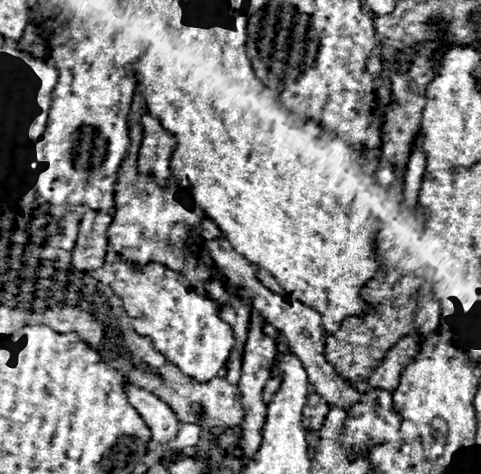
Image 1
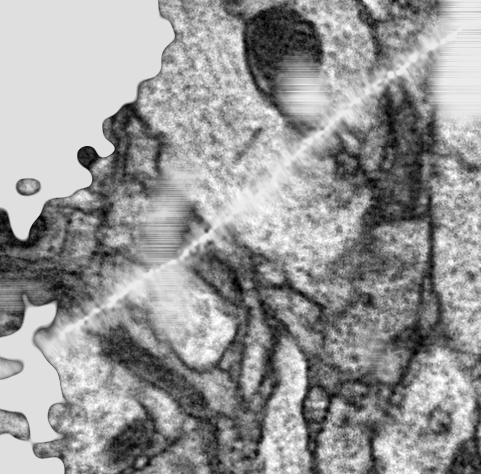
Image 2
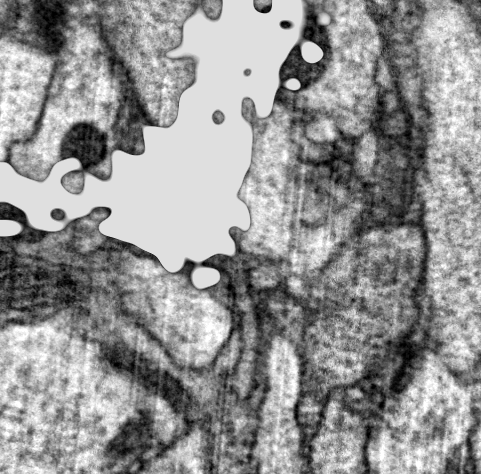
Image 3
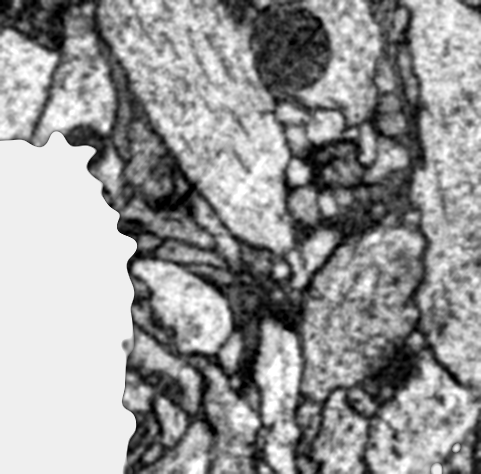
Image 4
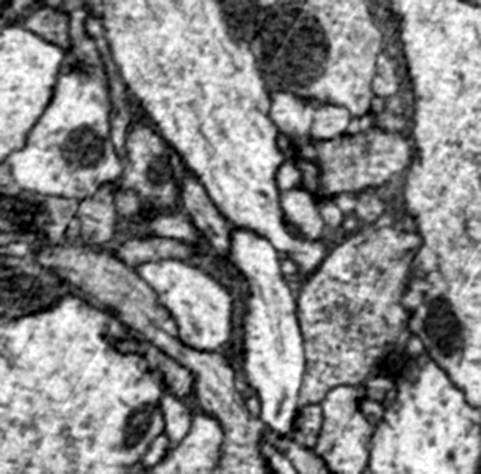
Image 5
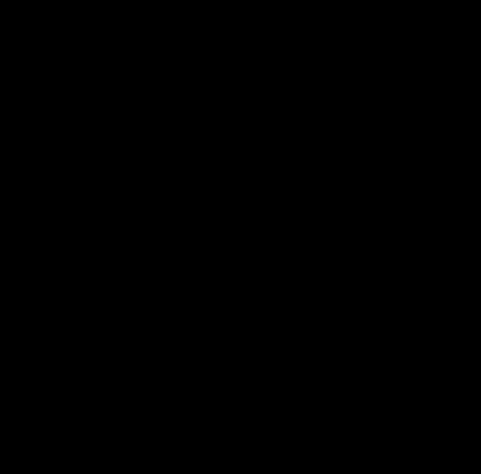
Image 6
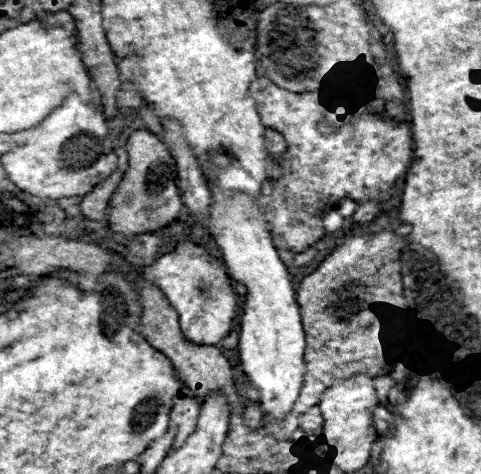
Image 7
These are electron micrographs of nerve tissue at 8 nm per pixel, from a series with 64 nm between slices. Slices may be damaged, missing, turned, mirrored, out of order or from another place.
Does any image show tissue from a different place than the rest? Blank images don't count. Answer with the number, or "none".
none

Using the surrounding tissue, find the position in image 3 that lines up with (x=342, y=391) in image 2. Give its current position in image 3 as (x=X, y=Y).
(x=335, y=395)

